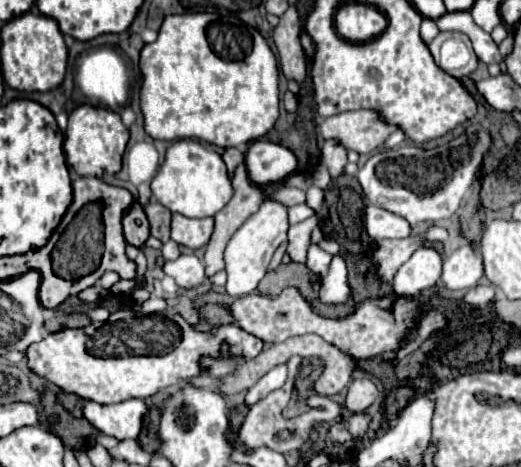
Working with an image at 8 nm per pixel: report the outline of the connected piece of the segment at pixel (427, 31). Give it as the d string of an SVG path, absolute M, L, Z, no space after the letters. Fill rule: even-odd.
M424 17L424 21L422 21L422 29L420 29L420 35L422 35L422 39L424 39L426 43L430 43L430 41L432 41L432 39L438 35L436 21L434 21L434 19Z

